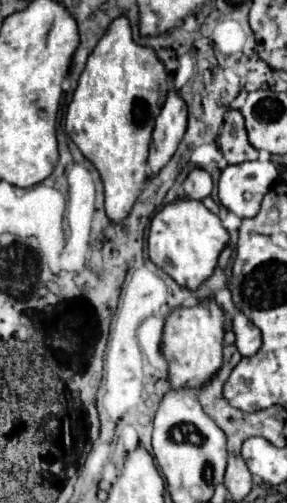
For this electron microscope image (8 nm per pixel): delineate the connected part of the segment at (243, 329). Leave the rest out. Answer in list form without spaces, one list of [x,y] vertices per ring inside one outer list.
[[[242,312],[234,316],[234,334],[236,334],[236,348],[240,350],[242,356],[252,356],[258,352],[262,344],[260,330]]]

